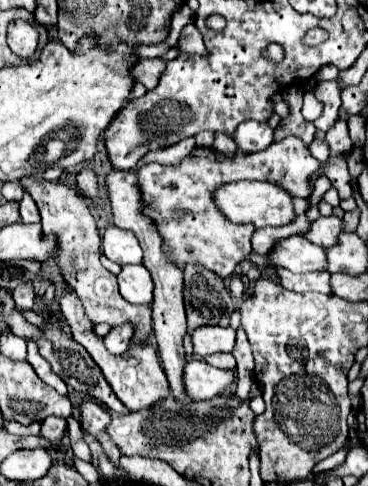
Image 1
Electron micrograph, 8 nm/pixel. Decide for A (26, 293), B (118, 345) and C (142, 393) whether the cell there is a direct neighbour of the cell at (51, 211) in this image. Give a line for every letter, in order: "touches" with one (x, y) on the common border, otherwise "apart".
A: apart
B: touches (132, 328)
C: touches (81, 305)

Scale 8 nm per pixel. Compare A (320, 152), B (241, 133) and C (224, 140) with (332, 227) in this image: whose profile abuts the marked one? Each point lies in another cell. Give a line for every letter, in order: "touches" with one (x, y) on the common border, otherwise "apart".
A: apart
B: apart
C: apart

